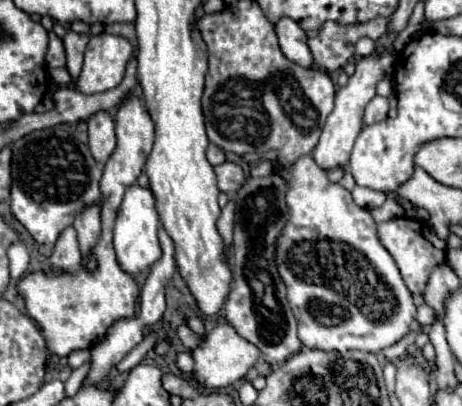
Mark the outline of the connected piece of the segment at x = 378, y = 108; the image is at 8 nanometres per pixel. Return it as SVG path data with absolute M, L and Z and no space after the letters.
M376 95L368 105L366 105L366 111L364 111L364 123L366 125L372 125L372 123L378 123L382 119L388 117L388 99L386 97L380 97Z

